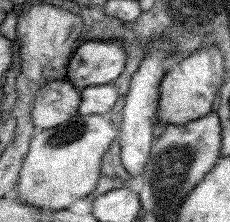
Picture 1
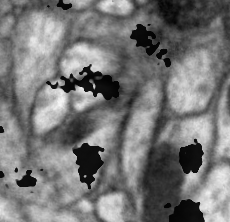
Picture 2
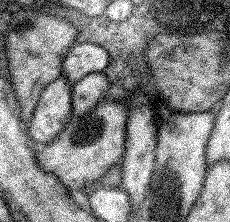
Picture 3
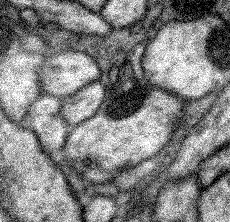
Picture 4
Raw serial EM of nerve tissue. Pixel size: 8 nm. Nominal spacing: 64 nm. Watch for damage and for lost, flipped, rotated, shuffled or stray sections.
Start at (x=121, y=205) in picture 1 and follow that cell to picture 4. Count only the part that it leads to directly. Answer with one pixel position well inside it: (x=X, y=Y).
(x=98, y=213)

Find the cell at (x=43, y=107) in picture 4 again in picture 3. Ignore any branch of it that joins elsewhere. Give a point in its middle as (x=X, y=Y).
(x=51, y=111)

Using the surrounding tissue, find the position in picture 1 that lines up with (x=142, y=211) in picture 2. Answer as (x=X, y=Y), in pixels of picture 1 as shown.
(x=150, y=205)

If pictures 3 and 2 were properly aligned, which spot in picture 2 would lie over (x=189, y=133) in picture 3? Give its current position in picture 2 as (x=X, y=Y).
(x=187, y=137)

